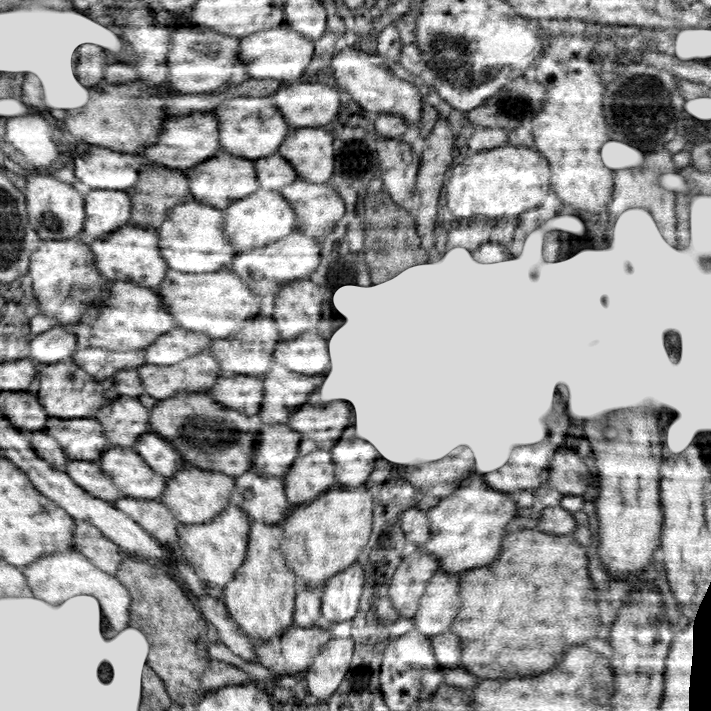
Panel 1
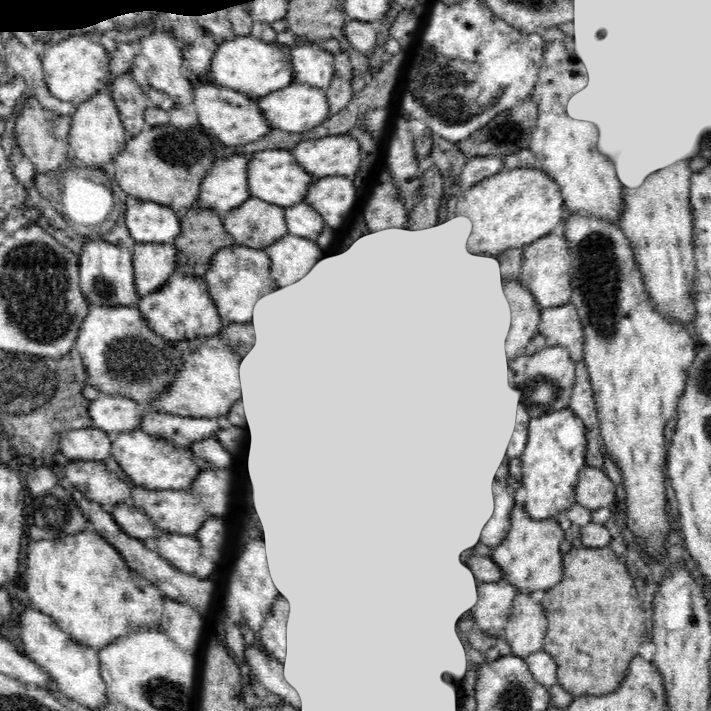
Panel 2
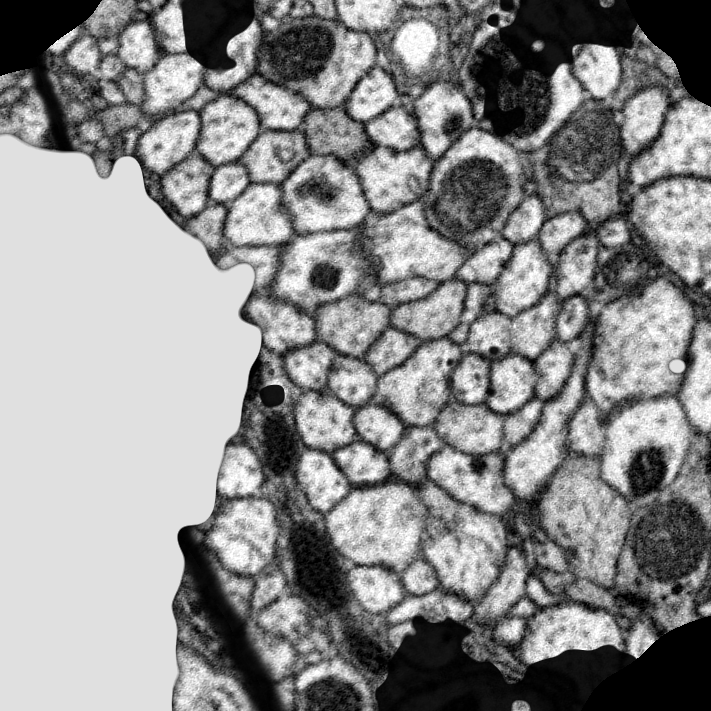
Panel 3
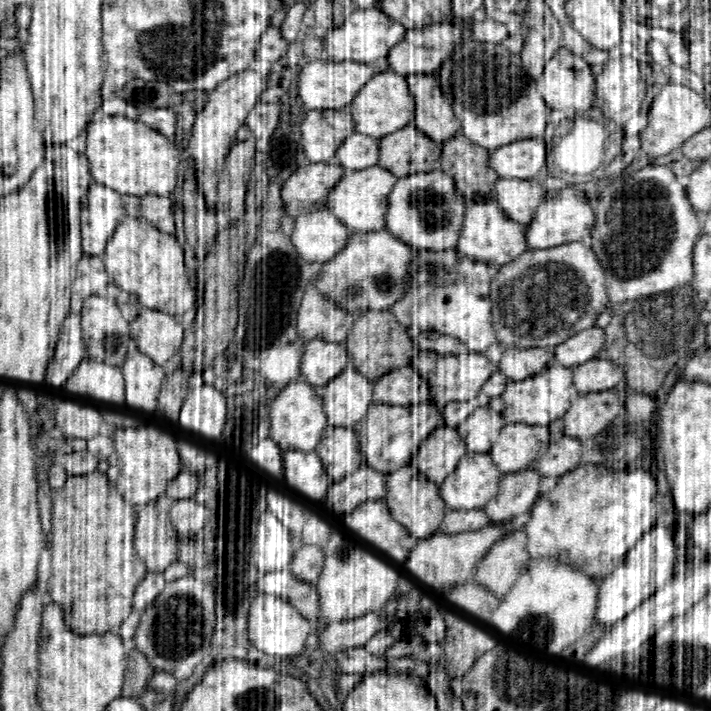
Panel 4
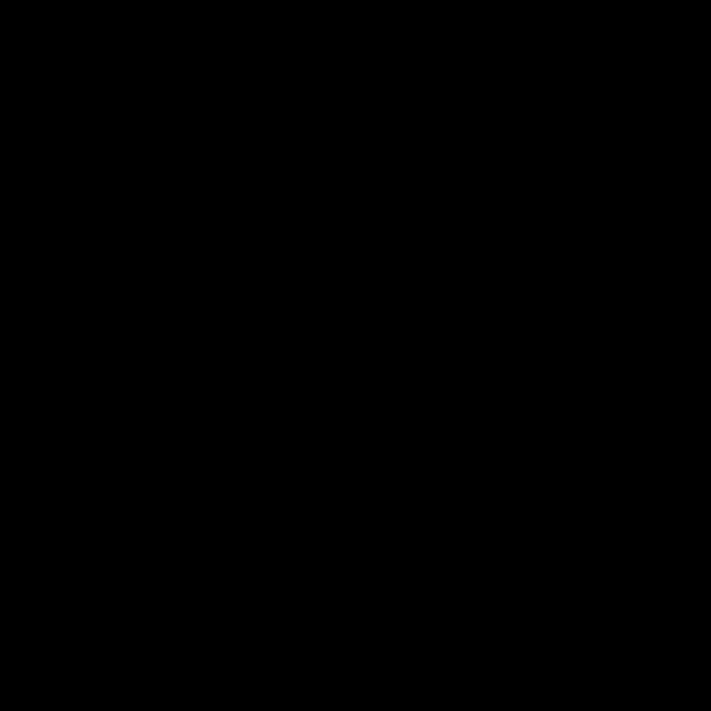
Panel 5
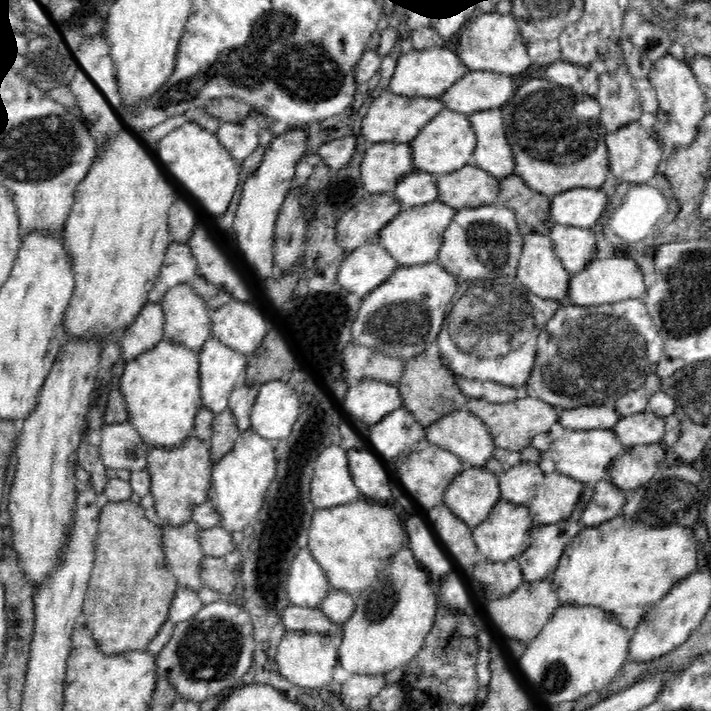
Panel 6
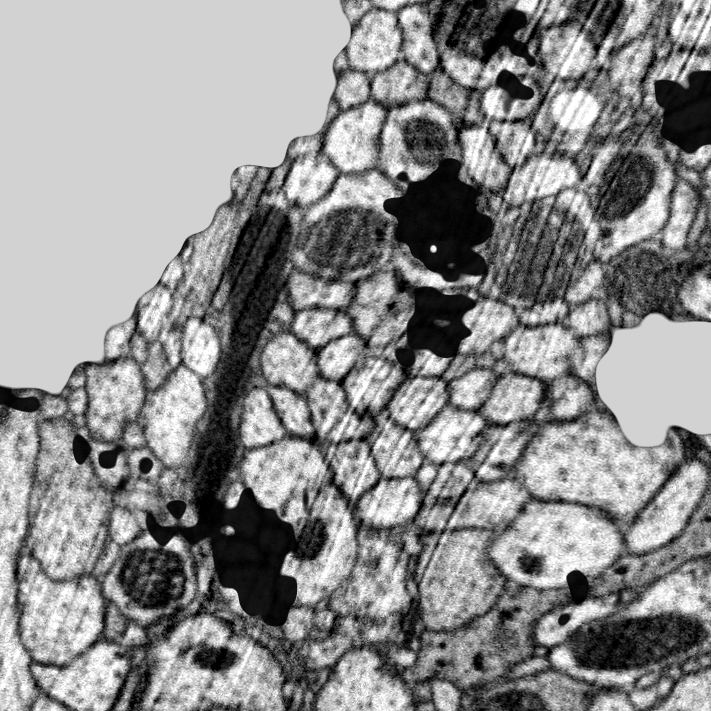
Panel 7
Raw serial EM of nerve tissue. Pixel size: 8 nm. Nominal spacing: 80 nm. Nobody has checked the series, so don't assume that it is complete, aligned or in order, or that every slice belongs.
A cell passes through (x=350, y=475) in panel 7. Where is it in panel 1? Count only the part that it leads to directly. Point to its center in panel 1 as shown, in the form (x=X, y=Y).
(x=210, y=552)

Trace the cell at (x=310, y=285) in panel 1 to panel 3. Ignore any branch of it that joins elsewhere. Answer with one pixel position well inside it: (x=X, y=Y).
(x=284, y=328)

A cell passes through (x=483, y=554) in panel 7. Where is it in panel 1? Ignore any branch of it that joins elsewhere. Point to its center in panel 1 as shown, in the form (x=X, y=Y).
(x=168, y=634)

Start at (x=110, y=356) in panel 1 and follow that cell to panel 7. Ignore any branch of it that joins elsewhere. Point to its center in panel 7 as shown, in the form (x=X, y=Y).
(x=556, y=310)

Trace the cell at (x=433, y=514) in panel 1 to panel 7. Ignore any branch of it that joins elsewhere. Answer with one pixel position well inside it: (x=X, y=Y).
(x=116, y=391)

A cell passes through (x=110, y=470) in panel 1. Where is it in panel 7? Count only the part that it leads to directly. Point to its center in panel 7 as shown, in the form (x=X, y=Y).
(x=452, y=437)

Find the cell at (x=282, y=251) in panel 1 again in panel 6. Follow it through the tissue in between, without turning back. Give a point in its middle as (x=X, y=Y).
(x=367, y=268)

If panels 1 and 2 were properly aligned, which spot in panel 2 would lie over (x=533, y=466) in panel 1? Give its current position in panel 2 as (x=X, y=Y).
(x=559, y=490)

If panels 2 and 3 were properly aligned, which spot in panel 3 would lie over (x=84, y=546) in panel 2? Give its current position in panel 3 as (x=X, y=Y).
(x=622, y=310)

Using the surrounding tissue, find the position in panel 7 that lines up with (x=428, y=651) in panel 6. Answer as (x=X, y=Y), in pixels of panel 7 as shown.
(x=359, y=569)

